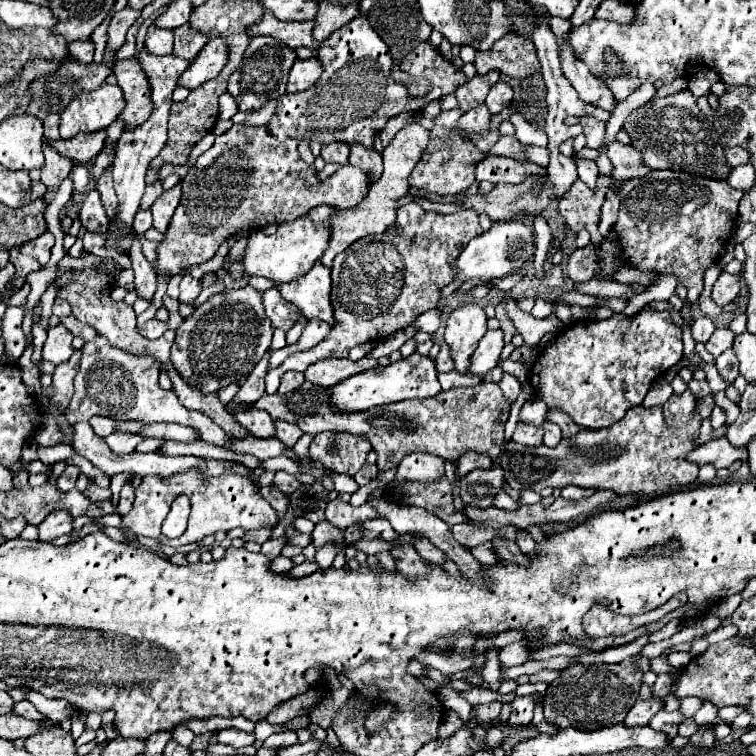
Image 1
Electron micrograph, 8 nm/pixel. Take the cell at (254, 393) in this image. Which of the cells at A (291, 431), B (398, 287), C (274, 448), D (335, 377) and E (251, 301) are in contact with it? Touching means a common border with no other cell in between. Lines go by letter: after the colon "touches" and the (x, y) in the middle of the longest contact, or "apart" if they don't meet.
A: apart
B: touches (264, 381)
C: apart
D: apart
E: touches (257, 362)

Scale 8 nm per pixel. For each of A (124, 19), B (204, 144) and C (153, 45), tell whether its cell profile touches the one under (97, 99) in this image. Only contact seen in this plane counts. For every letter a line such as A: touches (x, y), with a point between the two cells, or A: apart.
A: apart
B: apart
C: apart

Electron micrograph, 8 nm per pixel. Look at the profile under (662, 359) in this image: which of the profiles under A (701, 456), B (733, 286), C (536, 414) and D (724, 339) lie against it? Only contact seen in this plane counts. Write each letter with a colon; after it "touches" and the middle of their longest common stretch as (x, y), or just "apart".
A: apart
B: apart
C: touches (540, 399)
D: apart

